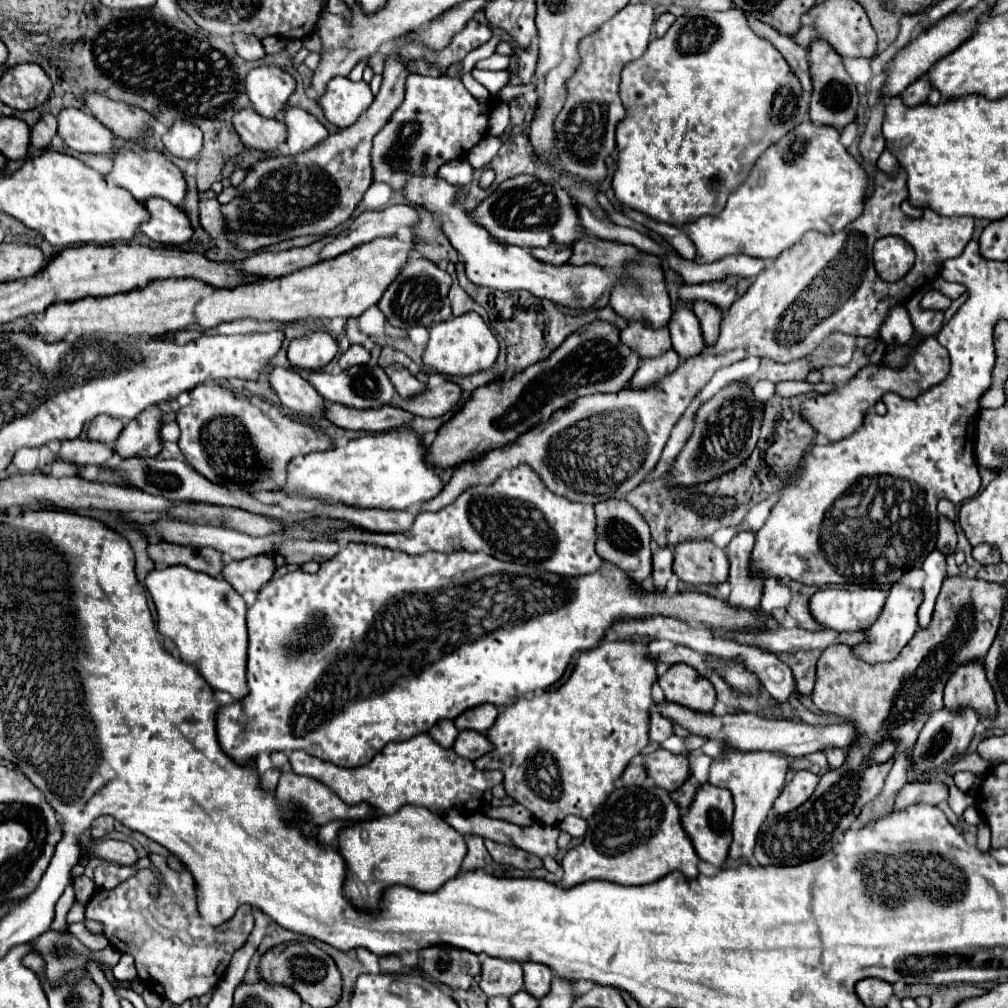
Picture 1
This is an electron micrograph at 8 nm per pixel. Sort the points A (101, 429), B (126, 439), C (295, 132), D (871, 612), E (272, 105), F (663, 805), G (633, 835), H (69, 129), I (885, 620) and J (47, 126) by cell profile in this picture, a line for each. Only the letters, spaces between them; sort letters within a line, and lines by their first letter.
A
B
C
D
E
F G
H
I
J

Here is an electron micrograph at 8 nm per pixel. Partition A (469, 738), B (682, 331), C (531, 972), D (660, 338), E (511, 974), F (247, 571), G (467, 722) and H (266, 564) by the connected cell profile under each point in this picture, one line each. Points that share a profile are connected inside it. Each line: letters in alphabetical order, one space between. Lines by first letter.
A
B
C
D
E
F H
G

